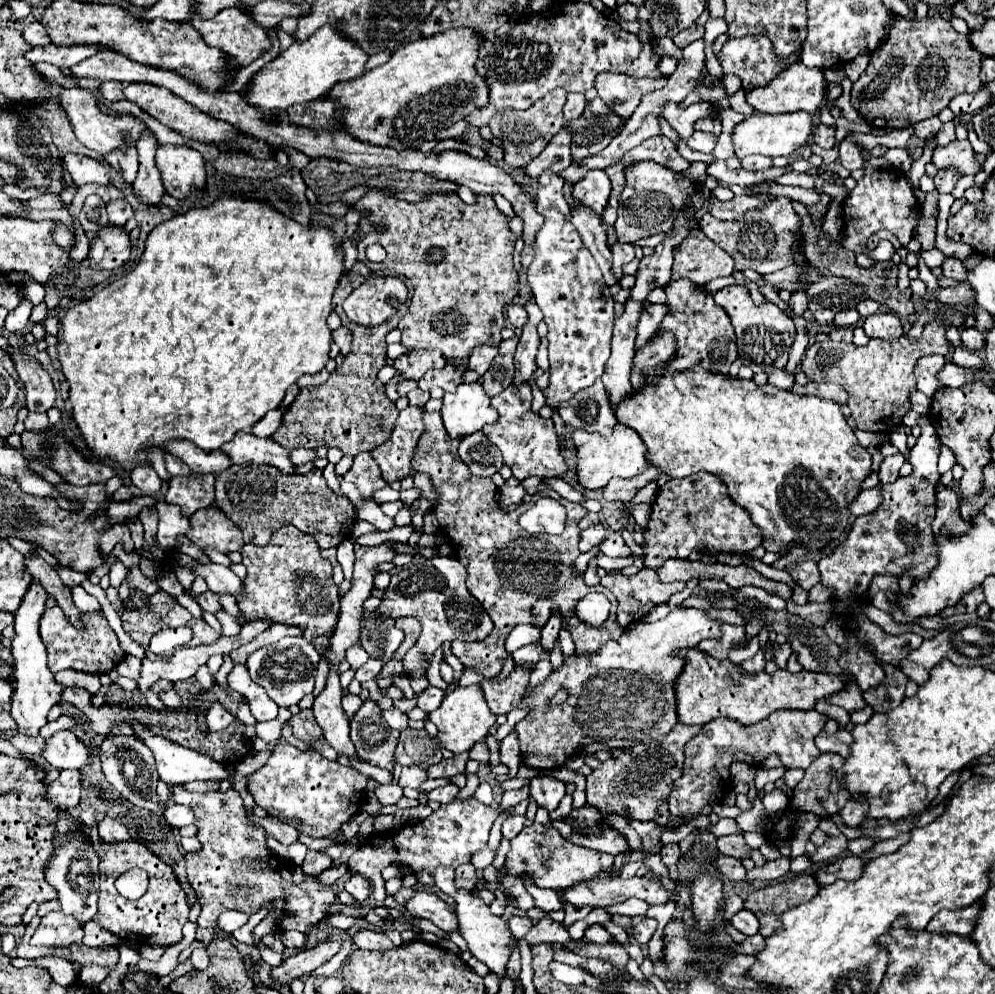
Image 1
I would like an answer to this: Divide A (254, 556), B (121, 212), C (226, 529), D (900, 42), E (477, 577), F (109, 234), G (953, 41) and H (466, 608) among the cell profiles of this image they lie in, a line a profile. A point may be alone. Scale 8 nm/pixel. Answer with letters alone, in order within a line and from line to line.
A
B
C
D G
E
F
H

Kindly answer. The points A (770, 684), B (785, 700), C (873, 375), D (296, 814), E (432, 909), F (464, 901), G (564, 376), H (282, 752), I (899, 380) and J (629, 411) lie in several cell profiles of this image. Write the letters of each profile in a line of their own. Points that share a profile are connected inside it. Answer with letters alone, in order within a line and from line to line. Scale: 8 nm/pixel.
A B
C I
D H
E
F
G
J

